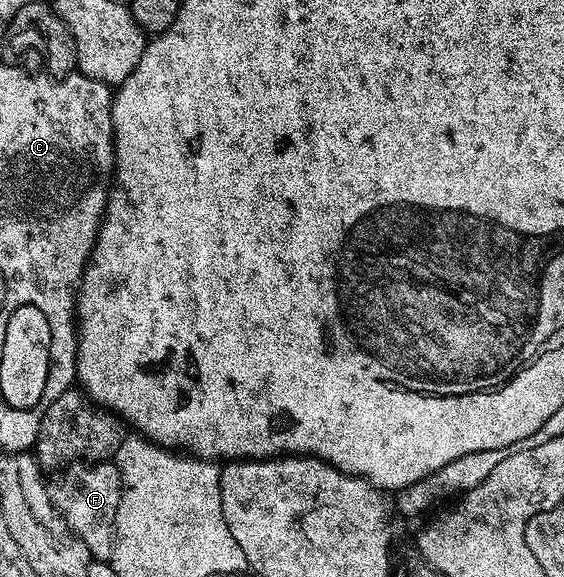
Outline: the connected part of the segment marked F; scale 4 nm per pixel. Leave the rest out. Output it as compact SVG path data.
M77 461L69 463L57 475L60 476L48 484L52 503L67 521L69 529L84 542L93 560L111 560L116 544L120 493L124 489L119 467L112 461Z

